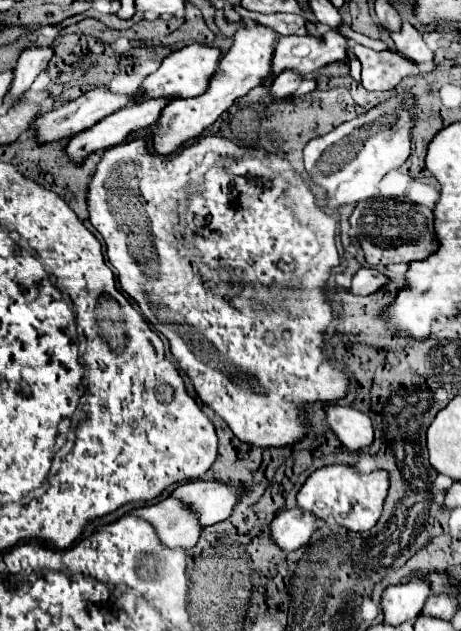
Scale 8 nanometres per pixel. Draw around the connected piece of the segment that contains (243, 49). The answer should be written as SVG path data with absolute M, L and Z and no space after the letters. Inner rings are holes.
M254 25L254 27L244 27L236 31L234 35L234 45L230 51L224 55L224 61L220 63L216 79L210 81L208 89L200 97L192 99L176 99L170 101L162 111L158 121L148 127L152 135L152 145L158 155L172 155L176 153L186 141L202 135L204 129L214 125L214 121L242 95L246 95L250 89L262 83L264 77L268 77L270 71L270 59L274 51L274 31L264 25Z

